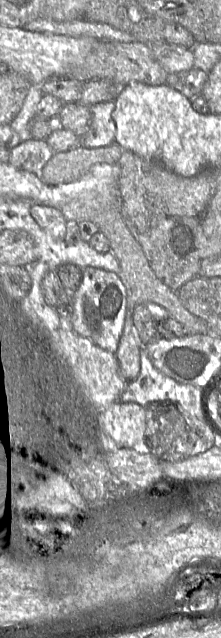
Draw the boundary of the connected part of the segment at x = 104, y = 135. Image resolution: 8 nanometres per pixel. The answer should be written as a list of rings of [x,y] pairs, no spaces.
[[[114,101],[98,103],[89,109],[92,123],[88,132],[80,138],[81,145],[87,148],[99,148],[115,144]]]

